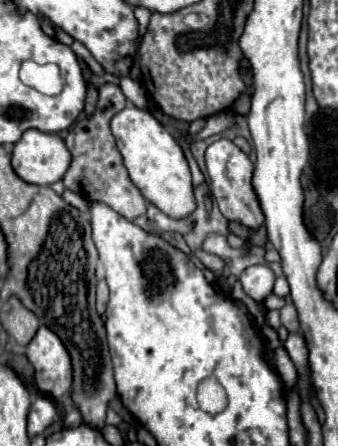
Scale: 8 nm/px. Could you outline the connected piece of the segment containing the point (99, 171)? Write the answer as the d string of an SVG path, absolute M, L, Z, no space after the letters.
M104 82L98 86L98 102L96 102L96 110L92 116L78 120L68 136L66 136L66 146L72 154L72 162L68 172L64 174L62 182L66 188L86 196L88 200L100 200L106 202L110 208L114 208L118 214L122 214L128 220L134 220L138 216L142 216L146 212L146 200L140 194L140 190L136 190L136 186L130 182L128 172L124 170L120 152L116 148L114 136L110 132L110 120L116 112L120 112L126 106L126 96L122 94L118 84L112 82Z

